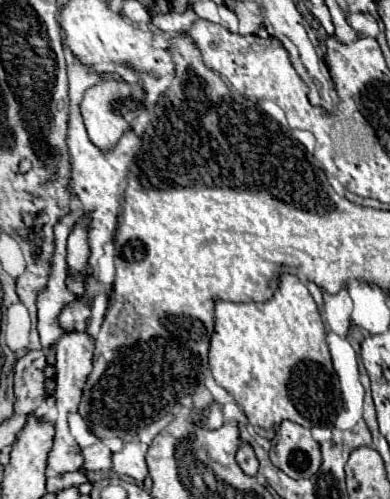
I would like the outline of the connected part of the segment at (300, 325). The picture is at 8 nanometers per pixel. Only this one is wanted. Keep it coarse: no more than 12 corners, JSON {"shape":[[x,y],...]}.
{"shape":[[281,275],[217,301],[213,379],[249,425],[333,427],[341,387],[321,313]]}

